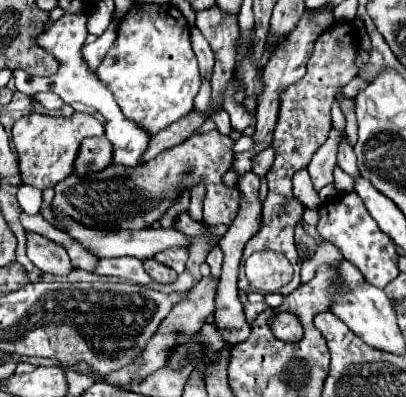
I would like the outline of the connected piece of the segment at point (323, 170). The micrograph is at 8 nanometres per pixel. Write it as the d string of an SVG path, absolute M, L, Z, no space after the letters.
M332 129L326 143L314 153L310 165L308 165L308 173L310 173L310 179L314 183L314 187L320 191L324 185L332 183L334 181L334 167L338 165L338 159L336 159L336 153L338 153L338 147L340 143L344 141L344 131L338 131L338 129Z

